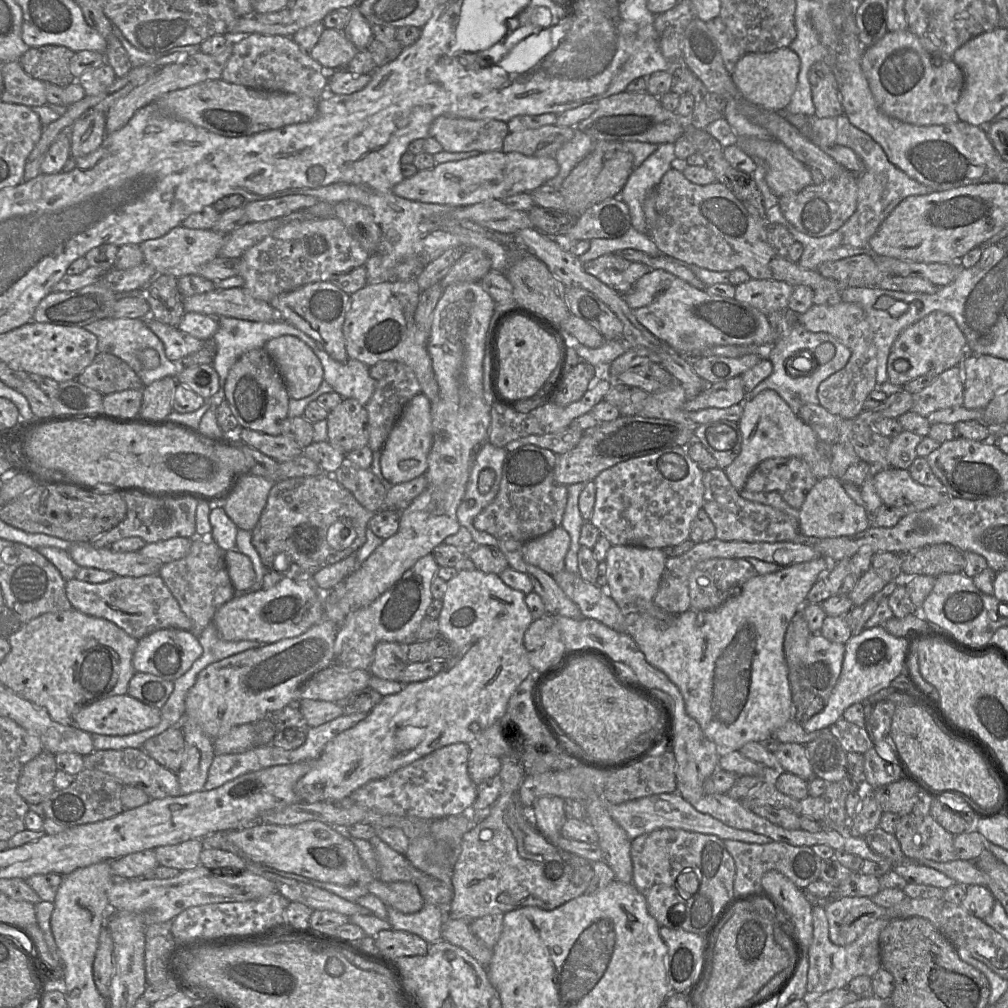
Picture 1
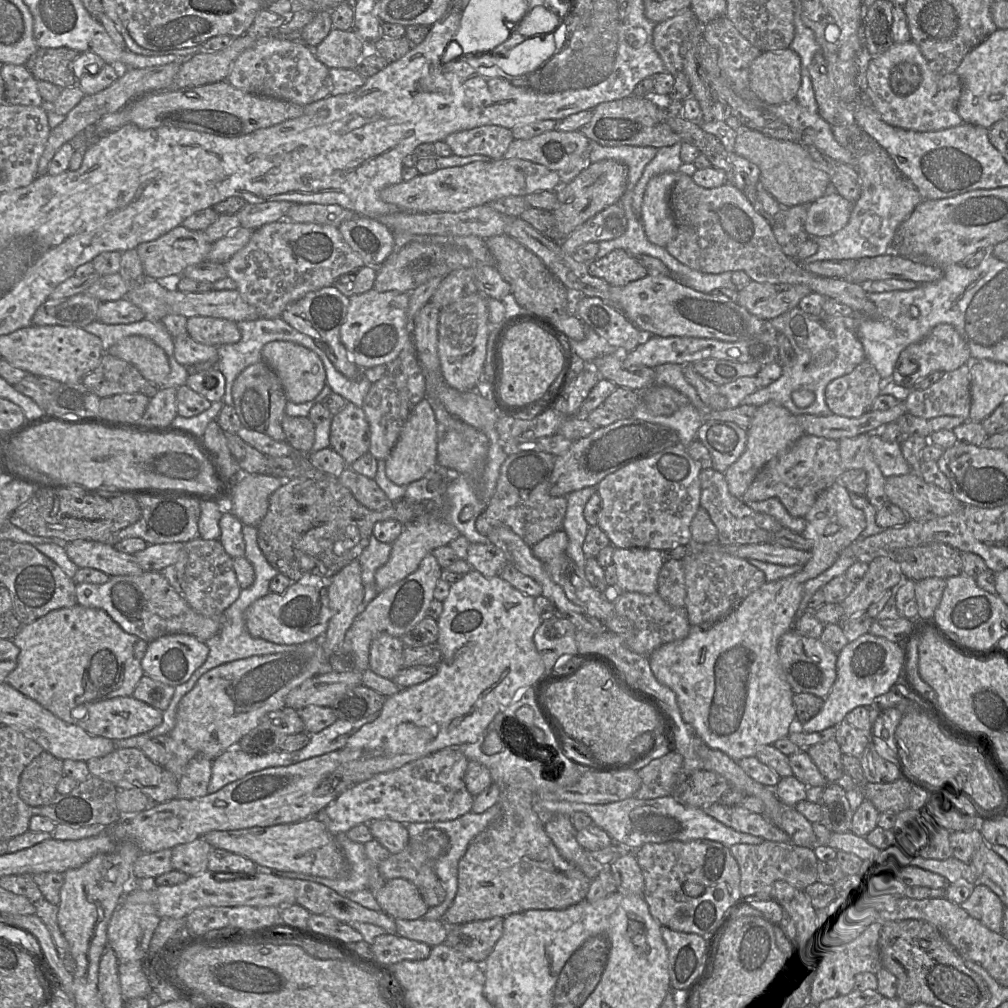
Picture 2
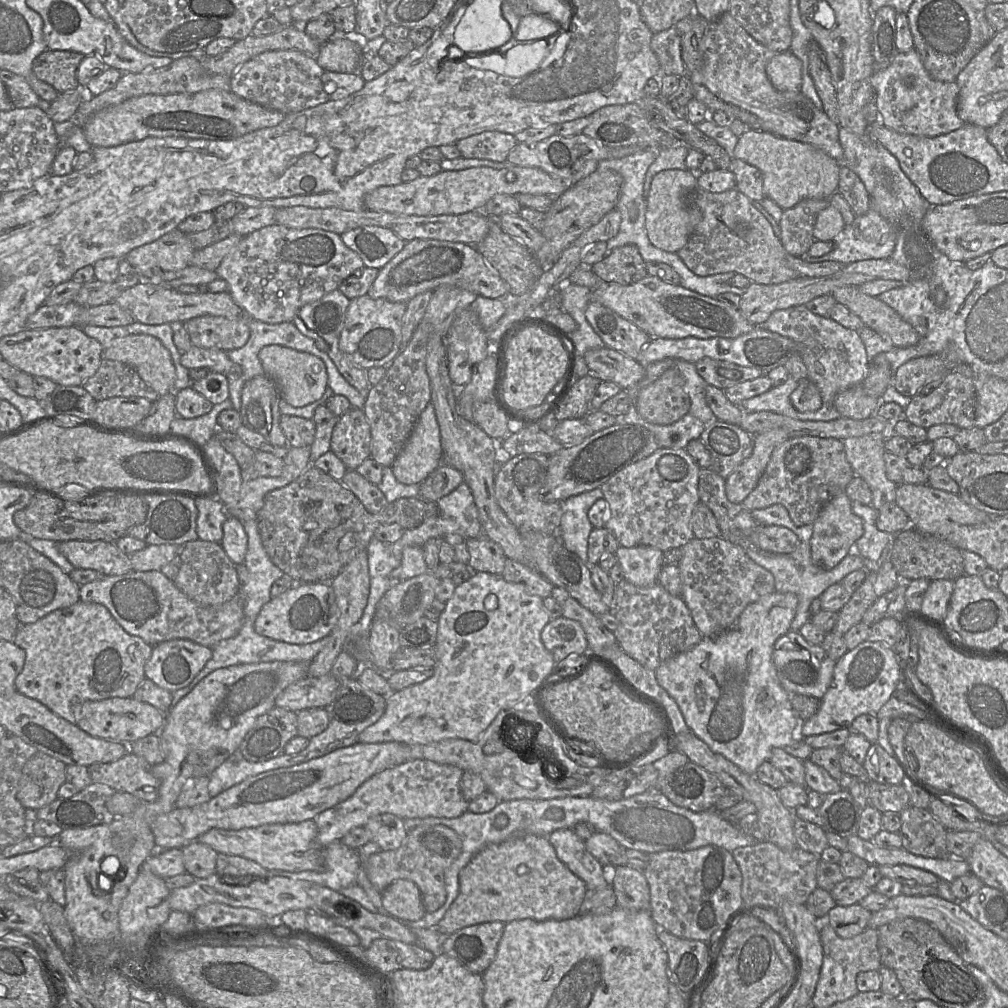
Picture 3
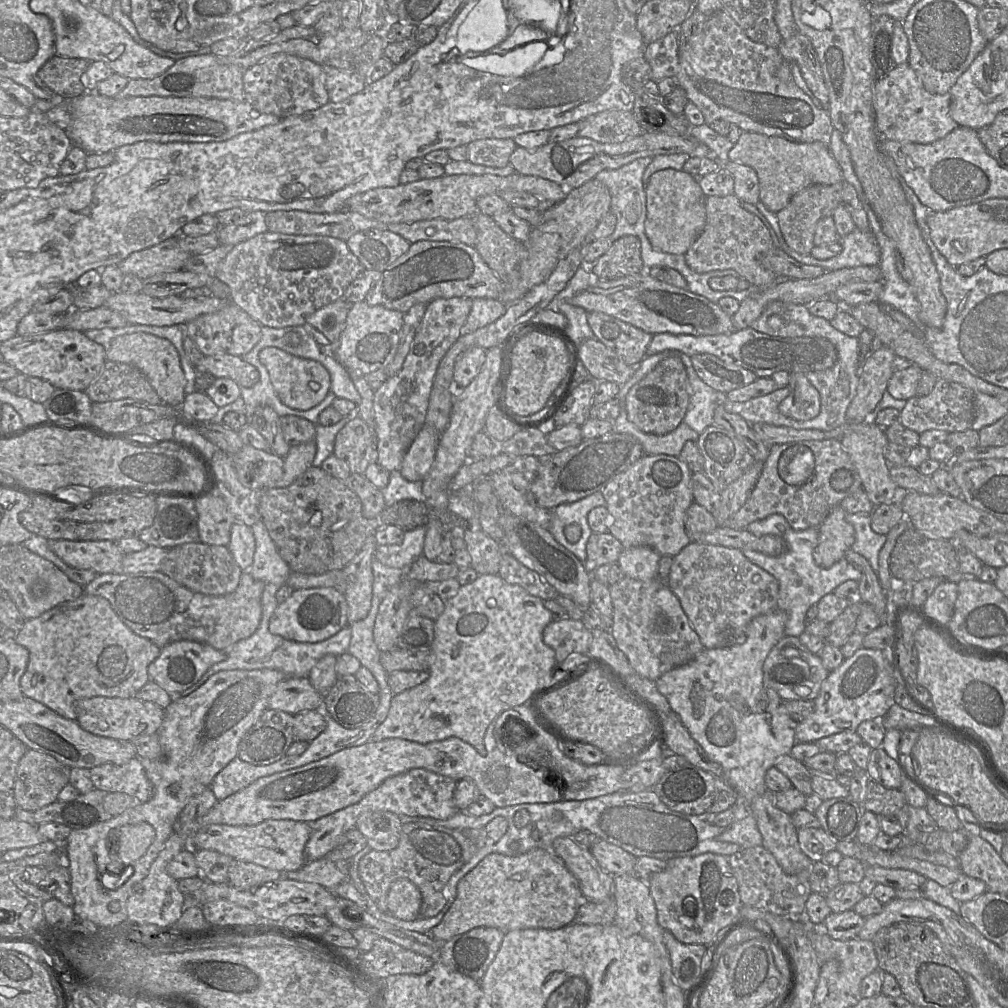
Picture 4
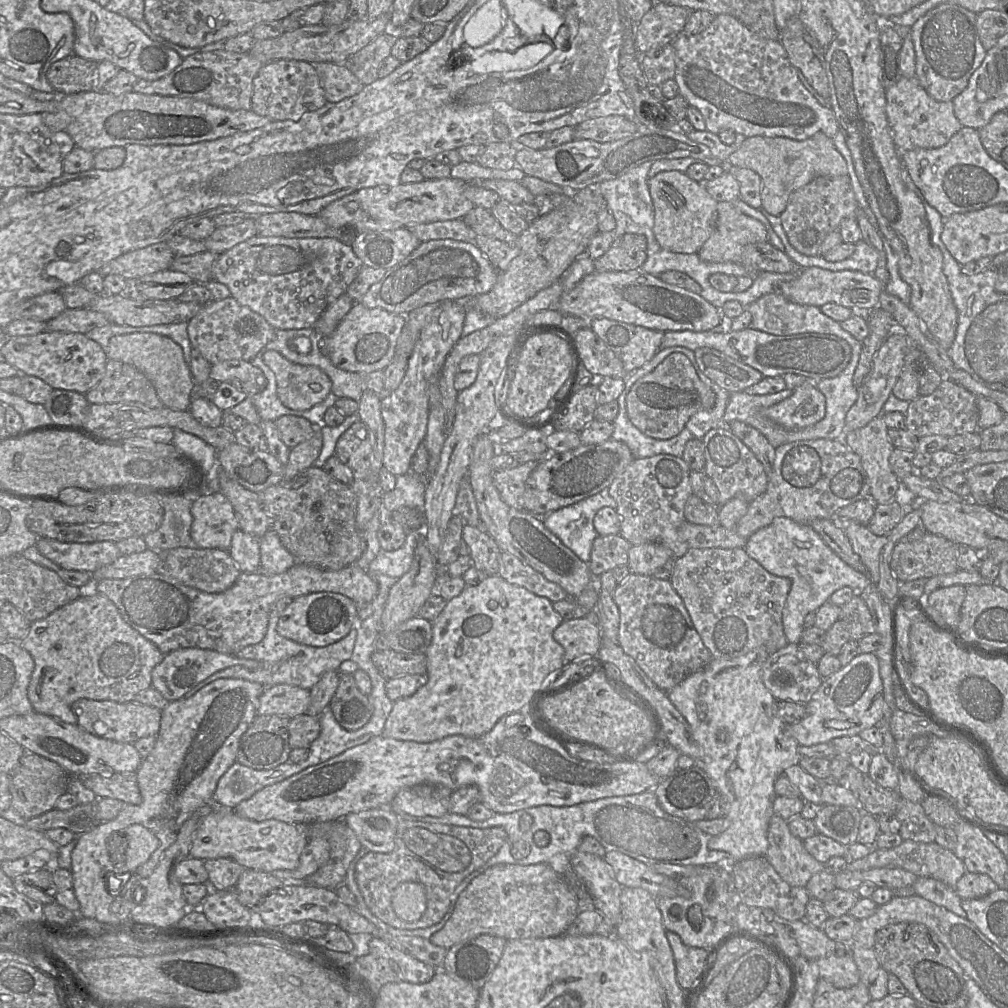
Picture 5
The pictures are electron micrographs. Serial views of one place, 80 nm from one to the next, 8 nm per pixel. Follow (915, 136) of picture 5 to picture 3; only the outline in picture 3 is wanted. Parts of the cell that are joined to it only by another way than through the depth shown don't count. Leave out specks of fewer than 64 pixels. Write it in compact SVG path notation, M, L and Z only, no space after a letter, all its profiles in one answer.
M914 48L907 53L898 53L887 68L874 73L871 84L880 123L897 133L935 137L964 125L956 112L959 93L956 81L940 82L932 79Z

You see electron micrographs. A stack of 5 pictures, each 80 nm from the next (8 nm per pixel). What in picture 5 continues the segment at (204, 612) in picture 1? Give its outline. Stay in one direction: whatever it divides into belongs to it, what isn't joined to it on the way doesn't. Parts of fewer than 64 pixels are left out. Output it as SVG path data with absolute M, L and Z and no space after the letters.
M176 547L159 551L156 573L168 575L179 582L208 593L228 589L240 574L240 569L225 549Z

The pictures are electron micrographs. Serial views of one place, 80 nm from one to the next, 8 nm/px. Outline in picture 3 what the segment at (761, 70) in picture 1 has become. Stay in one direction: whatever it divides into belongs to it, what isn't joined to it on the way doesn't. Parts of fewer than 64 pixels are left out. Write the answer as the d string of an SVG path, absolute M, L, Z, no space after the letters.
M790 50L776 53L766 65L773 87L782 92L799 92L802 85L802 63Z

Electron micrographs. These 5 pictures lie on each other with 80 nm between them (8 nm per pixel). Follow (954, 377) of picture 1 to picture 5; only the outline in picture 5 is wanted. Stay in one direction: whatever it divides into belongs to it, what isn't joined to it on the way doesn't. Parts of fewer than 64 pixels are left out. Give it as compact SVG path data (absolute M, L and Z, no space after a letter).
M943 380L937 389L928 396L918 396L910 401L904 415L906 429L918 438L928 435L941 435L947 438L980 431L978 429L978 409L976 396L963 386Z

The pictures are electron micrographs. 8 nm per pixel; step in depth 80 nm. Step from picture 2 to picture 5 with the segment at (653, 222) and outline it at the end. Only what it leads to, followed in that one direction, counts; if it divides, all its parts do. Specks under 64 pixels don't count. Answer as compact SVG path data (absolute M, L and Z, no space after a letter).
M663 171L648 179L654 208L653 232L659 245L671 252L697 253L715 229L717 204L704 187L680 171Z

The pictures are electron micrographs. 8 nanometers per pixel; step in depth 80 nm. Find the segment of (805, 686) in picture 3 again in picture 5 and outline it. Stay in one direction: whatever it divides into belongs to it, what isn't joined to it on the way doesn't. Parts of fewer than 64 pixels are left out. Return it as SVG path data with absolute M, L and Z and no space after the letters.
M788 643L770 655L761 669L761 679L765 687L776 700L807 703L823 683L817 664L805 659L800 652L798 644Z

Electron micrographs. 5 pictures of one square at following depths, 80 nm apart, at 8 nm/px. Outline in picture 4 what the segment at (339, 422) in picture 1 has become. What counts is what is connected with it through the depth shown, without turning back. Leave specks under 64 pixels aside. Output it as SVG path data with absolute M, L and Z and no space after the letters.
M354 415L336 434L333 454L347 465L351 473L364 475L368 465L376 459L375 431L361 417Z

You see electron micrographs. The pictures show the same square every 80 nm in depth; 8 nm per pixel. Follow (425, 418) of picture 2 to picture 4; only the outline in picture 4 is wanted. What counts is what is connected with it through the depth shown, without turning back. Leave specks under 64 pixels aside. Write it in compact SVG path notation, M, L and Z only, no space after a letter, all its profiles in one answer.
M422 426L403 457L399 472L404 479L414 482L425 478L435 459L440 435L432 426Z

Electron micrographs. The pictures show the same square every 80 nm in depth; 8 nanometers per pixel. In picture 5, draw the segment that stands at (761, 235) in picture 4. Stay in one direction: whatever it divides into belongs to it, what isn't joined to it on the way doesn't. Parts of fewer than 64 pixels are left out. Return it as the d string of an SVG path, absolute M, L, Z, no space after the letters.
M718 202L713 233L698 250L702 261L741 263L743 247L768 241L768 233L758 220L743 214L734 202Z

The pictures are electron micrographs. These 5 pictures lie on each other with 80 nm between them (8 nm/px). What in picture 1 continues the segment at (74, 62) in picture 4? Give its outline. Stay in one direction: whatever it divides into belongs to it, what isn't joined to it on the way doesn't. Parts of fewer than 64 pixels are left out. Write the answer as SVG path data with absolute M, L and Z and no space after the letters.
M60 45L29 48L18 60L31 77L65 88L76 82L71 72L71 60L76 52Z

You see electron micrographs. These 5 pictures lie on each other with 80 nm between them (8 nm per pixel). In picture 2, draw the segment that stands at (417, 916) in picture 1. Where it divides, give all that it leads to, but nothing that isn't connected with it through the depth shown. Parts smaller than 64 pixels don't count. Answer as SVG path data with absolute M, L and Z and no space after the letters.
M395 919L397 935L425 943L430 947L443 944L447 938L448 926L441 920Z

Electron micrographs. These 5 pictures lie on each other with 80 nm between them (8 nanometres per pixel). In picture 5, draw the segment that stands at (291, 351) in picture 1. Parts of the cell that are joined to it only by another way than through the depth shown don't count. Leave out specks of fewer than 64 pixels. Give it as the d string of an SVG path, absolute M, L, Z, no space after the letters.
M275 350L265 351L262 357L264 363L275 374L278 398L289 409L308 410L322 402L331 392L331 380L319 367L290 362Z

